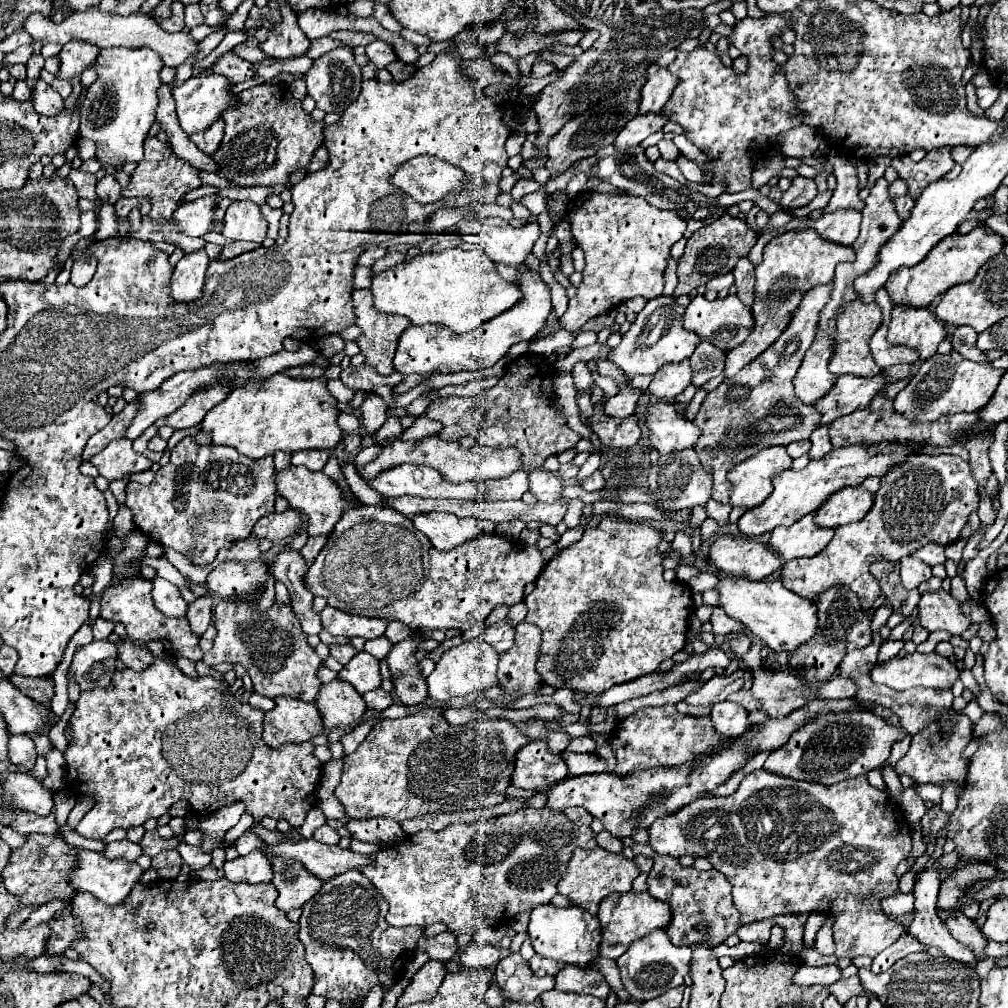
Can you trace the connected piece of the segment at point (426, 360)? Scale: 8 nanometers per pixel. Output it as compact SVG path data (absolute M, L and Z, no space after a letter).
M520 264L516 268L518 274L518 288L522 290L522 298L514 308L504 312L502 316L496 316L494 320L488 320L480 328L468 334L456 334L450 328L432 328L432 324L424 326L408 326L400 340L398 350L394 356L396 372L402 374L446 374L446 372L460 372L460 370L482 370L488 366L494 366L512 344L518 344L522 340L532 340L546 324L546 318L552 310L550 300L550 288L542 280L540 272L532 270L528 264Z

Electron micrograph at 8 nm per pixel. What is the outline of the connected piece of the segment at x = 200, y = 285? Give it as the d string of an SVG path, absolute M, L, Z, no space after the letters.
M204 250L186 254L174 268L170 290L174 302L196 302L202 298L204 292L204 280L206 280L206 270L208 270L208 256Z

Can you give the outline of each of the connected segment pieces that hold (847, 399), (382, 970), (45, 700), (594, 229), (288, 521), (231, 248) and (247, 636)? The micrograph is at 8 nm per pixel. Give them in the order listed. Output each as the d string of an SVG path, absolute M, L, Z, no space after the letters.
M854 374L838 376L838 380L830 388L830 392L814 404L814 408L822 414L820 424L830 424L840 416L850 414L856 408L864 408L866 404L870 404L872 396L882 386L884 386L882 374L878 374L874 378L860 378Z
M348 870L324 882L302 906L298 936L306 948L306 960L314 970L312 994L344 1002L360 994L366 996L376 984L384 984L388 990L402 978L404 966L412 958L416 940L424 930L418 926L394 928L386 922L386 912L388 904L384 896L358 870Z
M12 676L16 688L28 694L32 700L50 708L50 700L54 696L54 682L50 678L26 678L26 676Z
M582 192L578 194L568 208L566 218L572 224L572 234L576 244L584 250L586 254L586 268L582 272L582 286L578 288L576 298L570 300L568 310L560 318L560 324L564 330L570 332L580 332L580 328L600 316L616 308L620 302L642 296L646 300L654 296L662 296L664 288L664 268L666 268L666 258L670 254L670 248L676 240L682 238L686 230L686 220L678 216L674 210L658 210L650 206L644 198L636 198L630 194L606 194L606 192Z
M292 508L282 514L272 512L272 514L266 514L258 520L258 524L252 530L252 536L254 538L268 538L272 542L284 540L284 538L292 536L296 530L300 530L300 522L302 522L300 514L294 512Z
M232 242L232 244L222 246L222 252L220 252L218 260L230 260L230 258L236 258L244 252L256 250L256 248L258 248L258 244L254 244L254 242Z
M218 602L218 606L214 608L216 612L216 638L214 638L214 648L210 652L204 654L202 662L206 666L216 666L220 662L232 662L232 664L240 664L246 668L246 672L250 674L252 682L254 682L254 692L258 692L260 696L294 696L298 700L304 702L314 702L316 694L320 690L320 680L316 678L316 670L322 664L322 658L316 654L316 650L308 644L308 636L302 632L298 618L294 616L290 606L280 606L274 604L270 610L266 612L258 612L256 604L248 604L248 602Z

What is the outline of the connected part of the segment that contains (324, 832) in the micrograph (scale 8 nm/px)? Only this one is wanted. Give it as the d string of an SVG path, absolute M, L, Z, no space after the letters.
M328 824L316 828L316 830L314 830L314 838L316 838L318 842L324 842L324 844L338 844L338 840L340 840L338 832L336 832L334 828L330 828Z

